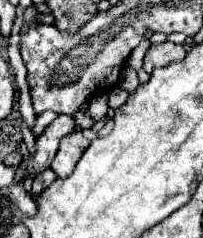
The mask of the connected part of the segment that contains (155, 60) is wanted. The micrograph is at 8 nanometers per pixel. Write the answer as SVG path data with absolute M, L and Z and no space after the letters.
M161 42L161 44L151 44L147 54L145 54L145 62L143 62L143 70L147 74L151 74L151 70L155 66L165 66L173 60L183 60L185 58L185 48L181 44L173 44L173 42Z

